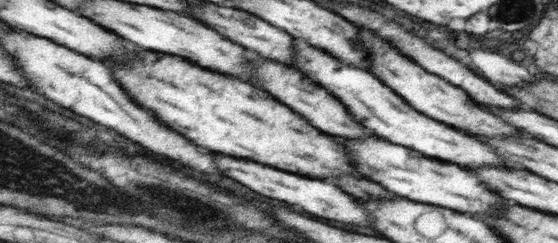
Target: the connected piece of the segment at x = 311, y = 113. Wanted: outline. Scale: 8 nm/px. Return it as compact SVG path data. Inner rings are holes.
M257 59L253 63L257 67L257 83L261 85L261 89L269 91L275 99L281 99L281 103L285 103L287 107L293 107L293 111L297 111L299 115L303 115L305 119L309 119L309 123L313 123L313 127L325 129L331 135L339 135L339 137L351 137L351 139L373 137L371 131L367 131L363 125L359 125L347 113L347 109L339 103L337 97L333 97L327 89L323 89L317 83L313 83L303 73L297 73L295 69L291 69L287 65L273 63L273 61L267 61L267 59Z

